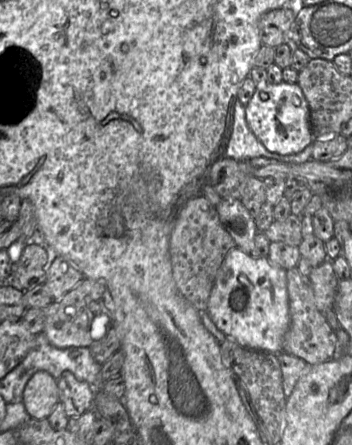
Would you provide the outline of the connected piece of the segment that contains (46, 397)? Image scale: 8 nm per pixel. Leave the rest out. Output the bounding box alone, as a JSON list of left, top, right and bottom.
[22,371,59,419]

